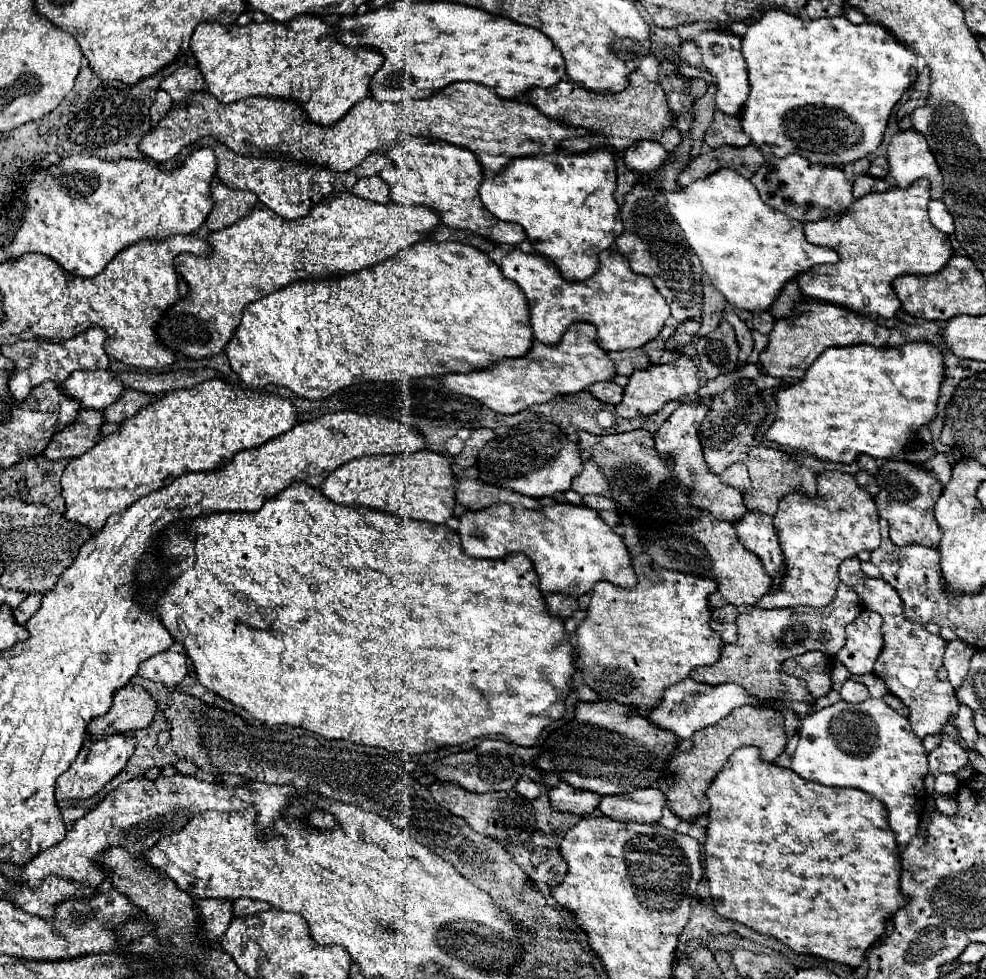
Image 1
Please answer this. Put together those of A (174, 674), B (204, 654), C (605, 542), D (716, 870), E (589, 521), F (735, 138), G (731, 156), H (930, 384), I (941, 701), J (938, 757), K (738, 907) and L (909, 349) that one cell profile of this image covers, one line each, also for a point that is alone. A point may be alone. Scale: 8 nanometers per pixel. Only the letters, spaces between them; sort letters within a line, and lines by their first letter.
A
B
C E
D K
F
G
H L
I
J

